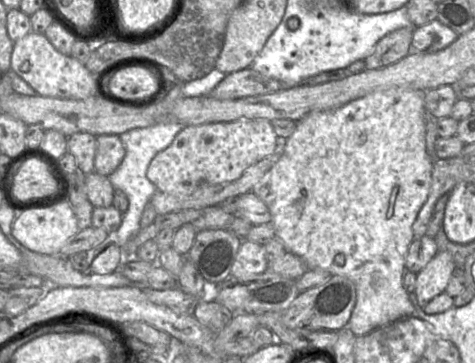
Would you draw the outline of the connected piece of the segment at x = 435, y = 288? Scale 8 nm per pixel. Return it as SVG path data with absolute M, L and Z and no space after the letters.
M438 251L428 264L417 273L414 293L420 307L425 307L435 296L445 292L457 268L451 253Z

